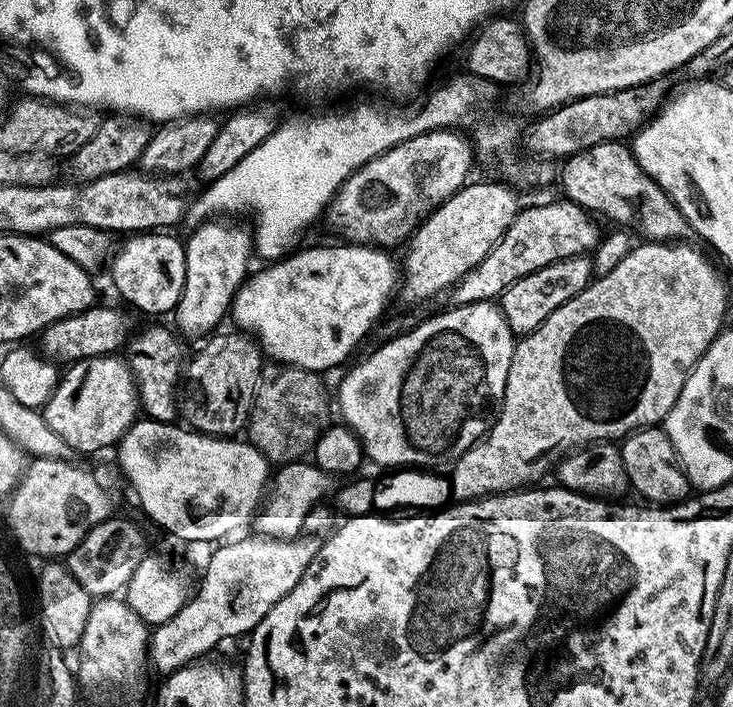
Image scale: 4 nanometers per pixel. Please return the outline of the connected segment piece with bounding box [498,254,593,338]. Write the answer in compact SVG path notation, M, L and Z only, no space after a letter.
M591 255L566 258L518 278L498 297L498 307L510 330L517 337L523 338L529 336L538 326L542 326L542 322L546 322L546 318L550 318L550 314L558 310L558 306L574 298L574 294L581 292L592 279Z

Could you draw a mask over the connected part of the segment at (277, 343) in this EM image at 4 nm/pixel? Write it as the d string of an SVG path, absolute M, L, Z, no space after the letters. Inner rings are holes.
M335 242L329 248L304 248L301 252L293 251L283 258L264 266L261 272L253 271L251 275L241 284L236 291L236 296L232 299L230 309L230 320L233 320L235 327L239 331L248 333L260 346L265 357L282 364L293 364L302 366L311 372L321 374L327 373L327 368L336 368L356 347L360 344L360 339L371 330L376 324L376 319L384 312L384 307L388 304L388 299L394 296L398 288L398 264L391 260L389 253L385 249L369 246L367 244L349 244L347 242Z

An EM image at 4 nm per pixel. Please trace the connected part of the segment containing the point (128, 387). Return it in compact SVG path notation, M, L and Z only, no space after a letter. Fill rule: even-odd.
M116 354L95 356L77 360L67 368L52 392L51 400L42 409L50 430L64 439L76 454L119 445L126 430L138 419L136 380L127 359Z

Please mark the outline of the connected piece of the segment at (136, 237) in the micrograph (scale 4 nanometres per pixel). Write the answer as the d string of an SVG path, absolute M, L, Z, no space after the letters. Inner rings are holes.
M164 230L129 235L125 239L128 240L124 244L125 252L116 261L111 261L112 284L116 288L121 287L121 298L129 300L138 311L156 316L152 318L160 318L163 312L175 313L186 282L184 244L168 235L172 234Z

